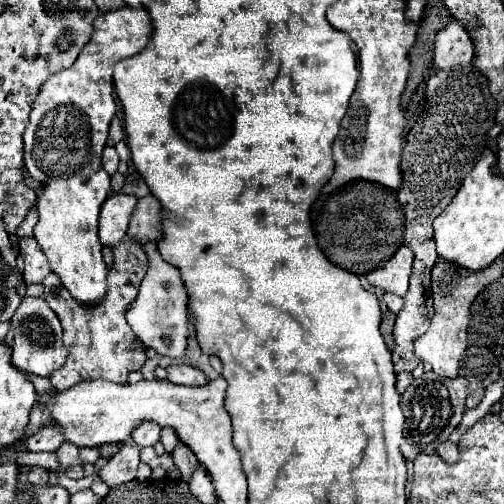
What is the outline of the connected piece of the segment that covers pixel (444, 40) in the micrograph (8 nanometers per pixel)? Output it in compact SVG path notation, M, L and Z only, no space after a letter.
M457 20L449 22L435 36L435 64L441 70L453 70L473 60L473 42L465 26Z

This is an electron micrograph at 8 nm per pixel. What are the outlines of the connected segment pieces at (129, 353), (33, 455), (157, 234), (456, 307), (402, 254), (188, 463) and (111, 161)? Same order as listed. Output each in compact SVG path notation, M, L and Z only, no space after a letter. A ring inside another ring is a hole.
M125 236L113 248L113 258L115 260L107 270L107 284L109 284L107 294L95 306L83 306L77 300L73 300L73 296L61 284L59 276L53 272L43 282L43 288L45 288L43 298L47 300L51 310L61 320L63 342L69 350L65 366L51 374L51 382L59 392L79 384L81 380L103 378L103 380L123 384L123 382L127 382L129 370L141 370L141 366L147 360L145 350L135 344L133 330L129 328L129 324L125 320L125 308L129 308L129 304L133 302L133 296L137 296L137 288L139 288L143 276L147 274L147 268L149 268L147 256L141 250L141 244L137 240L131 240L129 236ZM131 250L139 250L139 256L135 256Z
M15 452L15 462L17 462L17 466L41 466L51 472L61 470L55 452L27 452L27 454Z
M145 196L137 202L127 234L139 242L161 240L161 206L155 196Z
M497 258L489 268L479 272L469 272L453 262L439 260L431 270L431 290L435 300L435 316L431 318L429 330L415 340L415 354L433 366L433 372L447 378L459 376L459 360L467 350L467 324L469 324L469 308L475 296L495 282L501 276L503 258Z
M401 246L383 268L369 272L367 280L371 286L377 286L385 292L405 296L405 292L409 288L411 264L413 264L413 252L407 246Z
M179 442L177 448L173 450L173 460L175 460L175 466L181 472L181 480L189 482L191 476L193 476L193 472L195 472L195 468L197 468L197 464L199 464L197 458L193 456L193 452L185 444Z
M105 146L103 150L103 168L107 170L107 174L115 174L117 172L117 164L119 164L119 156L115 152L113 146Z

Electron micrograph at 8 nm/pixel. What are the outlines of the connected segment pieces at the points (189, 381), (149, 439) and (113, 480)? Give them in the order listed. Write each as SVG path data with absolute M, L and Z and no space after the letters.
M177 364L177 366L169 366L167 370L169 370L169 376L167 376L169 382L183 384L183 386L205 386L207 384L207 378L199 368Z
M141 424L135 428L133 432L133 440L139 444L139 446L153 446L159 442L159 436L161 436L161 426L159 424Z
M123 446L109 462L99 470L99 478L109 486L117 486L123 482L131 482L137 474L139 466L139 448L137 446Z

